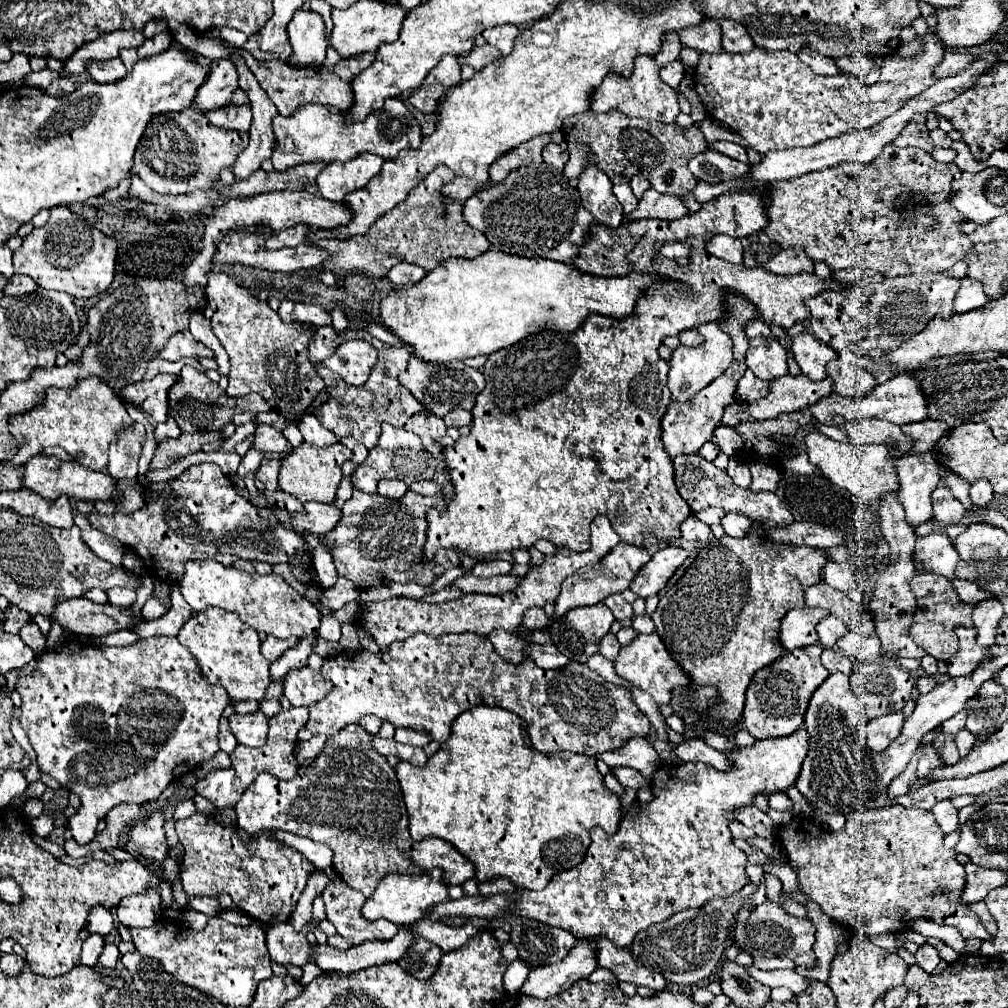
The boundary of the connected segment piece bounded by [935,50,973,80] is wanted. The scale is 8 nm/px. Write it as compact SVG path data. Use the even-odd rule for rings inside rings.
M949 50L943 58L943 64L939 64L939 68L935 70L937 74L937 80L939 78L945 78L945 76L951 76L955 72L959 72L963 66L967 66L969 62L973 60L971 54L965 54L965 52L955 52L955 50Z

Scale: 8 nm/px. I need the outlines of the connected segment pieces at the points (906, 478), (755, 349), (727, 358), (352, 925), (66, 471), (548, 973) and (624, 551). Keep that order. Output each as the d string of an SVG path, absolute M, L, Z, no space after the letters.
M933 452L909 454L895 462L899 474L899 502L905 508L907 522L919 526L933 518L931 492L935 490L939 476L939 462Z
M751 338L749 350L745 352L745 364L761 380L773 380L789 374L787 354L777 338Z
M708 322L699 326L698 331L704 336L705 342L695 346L695 348L685 348L679 346L673 350L673 358L669 360L671 370L669 370L669 382L667 388L671 390L671 398L677 402L687 402L691 400L701 388L711 384L715 378L719 378L727 366L733 360L733 344L727 332L719 328L717 322Z
M333 880L325 888L323 902L327 908L327 920L337 928L337 934L349 938L353 944L391 940L399 932L399 928L389 920L365 920L361 914L365 896L343 884L343 880Z
M43 454L25 462L25 466L23 466L23 488L37 492L45 500L55 500L61 494L65 494L69 498L77 498L77 500L91 500L91 502L97 502L97 500L105 502L105 500L115 498L115 480L109 474L95 472L91 468L83 468L81 464L63 462L59 458L43 456Z
M577 940L575 948L567 954L565 960L531 970L529 978L521 986L521 994L541 1000L551 998L557 992L571 988L573 982L587 978L595 968L595 946L587 940Z
M617 544L599 564L591 564L585 568L585 574L573 574L561 584L561 594L555 604L555 616L563 616L567 610L577 606L593 606L603 602L611 594L621 594L629 588L629 582L635 574L651 560L645 548L635 548L631 544Z

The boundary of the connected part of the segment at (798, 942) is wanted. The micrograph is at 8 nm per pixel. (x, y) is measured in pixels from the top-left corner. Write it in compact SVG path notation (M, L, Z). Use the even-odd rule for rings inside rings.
M767 900L761 906L755 906L751 910L751 916L745 924L731 924L729 926L729 940L733 946L739 950L747 952L755 960L755 968L759 970L777 970L777 968L795 968L797 966L815 966L815 952L813 952L813 942L815 942L815 926L811 920L801 920L791 914L787 914L779 904ZM777 956L777 958L773 958ZM787 956L787 958L781 958Z

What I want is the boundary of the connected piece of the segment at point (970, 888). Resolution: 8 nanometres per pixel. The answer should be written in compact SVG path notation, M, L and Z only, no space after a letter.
M967 862L965 870L967 870L967 886L961 894L961 900L965 904L983 900L989 894L989 890L999 888L1007 882L1007 872L1003 872L1001 868L979 868L977 864Z

